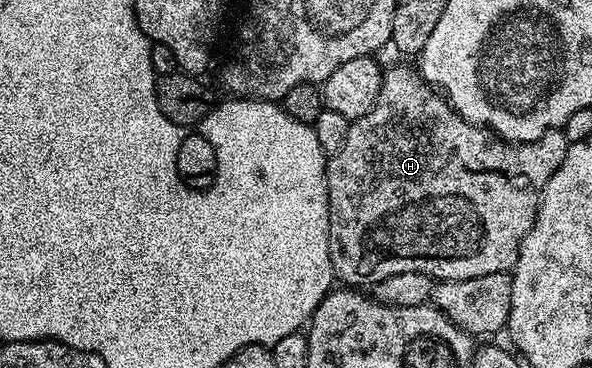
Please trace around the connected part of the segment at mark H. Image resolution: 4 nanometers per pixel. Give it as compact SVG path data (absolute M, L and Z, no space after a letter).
M393 66L381 75L379 96L367 112L367 116L356 118L349 123L347 140L339 152L328 155L325 163L327 196L329 197L329 251L333 273L342 283L353 288L369 288L374 282L387 280L395 272L423 272L429 278L447 280L471 280L475 276L491 276L512 271L517 264L519 248L535 224L537 209L541 206L541 193L551 176L563 164L563 156L569 151L569 141L564 129L548 130L539 140L530 142L507 142L486 130L484 126L472 126L463 116L453 111L452 106L438 91L434 90L416 69L409 66Z

